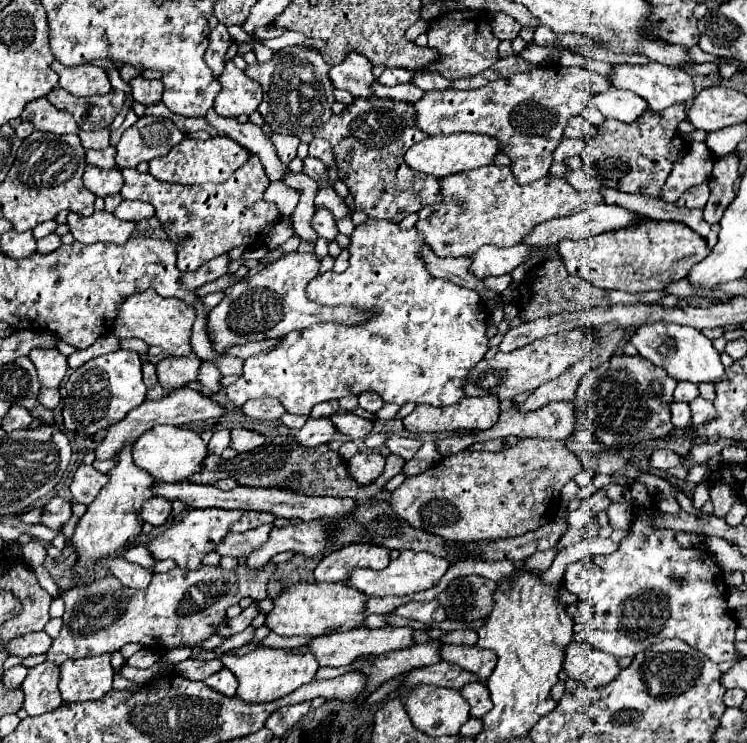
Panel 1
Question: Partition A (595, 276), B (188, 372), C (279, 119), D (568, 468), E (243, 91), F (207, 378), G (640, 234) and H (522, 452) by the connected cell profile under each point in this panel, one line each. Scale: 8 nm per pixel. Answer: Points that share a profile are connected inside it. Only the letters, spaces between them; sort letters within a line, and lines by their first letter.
A G
B
C
D H
E
F

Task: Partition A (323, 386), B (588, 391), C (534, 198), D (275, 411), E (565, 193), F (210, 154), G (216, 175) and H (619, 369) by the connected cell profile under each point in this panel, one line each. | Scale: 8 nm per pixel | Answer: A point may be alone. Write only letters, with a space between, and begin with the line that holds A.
A
B H
C E
D
F G

